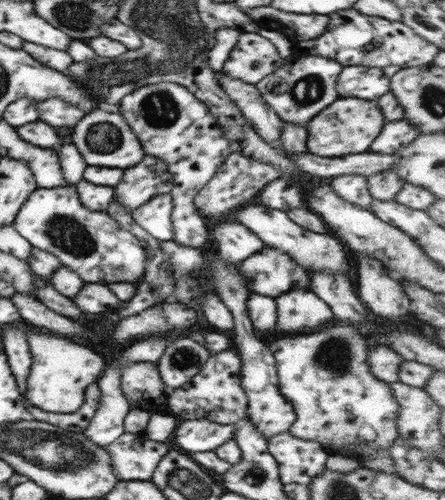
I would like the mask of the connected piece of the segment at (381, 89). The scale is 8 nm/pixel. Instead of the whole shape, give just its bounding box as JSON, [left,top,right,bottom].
[337,66,389,100]

